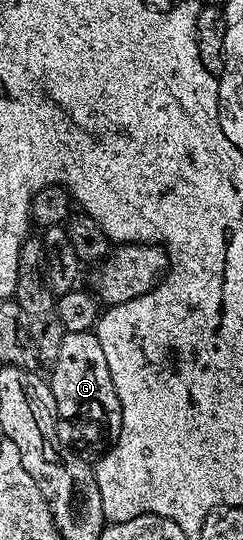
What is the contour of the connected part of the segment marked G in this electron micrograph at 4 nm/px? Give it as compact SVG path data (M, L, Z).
M97 331L65 333L59 358L49 369L48 383L56 398L59 417L70 420L74 428L84 439L90 440L97 434L98 428L106 431L107 441L117 440L122 425L122 407L112 386L112 374L108 370L108 361L104 358L104 349L100 347Z

